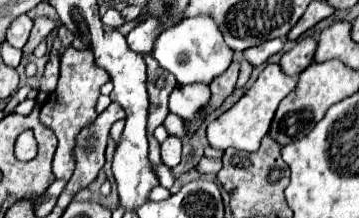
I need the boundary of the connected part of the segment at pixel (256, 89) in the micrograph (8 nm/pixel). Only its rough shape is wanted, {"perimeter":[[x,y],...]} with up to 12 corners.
{"perimeter":[[277,63],[207,125],[209,145],[255,151],[297,85]]}

